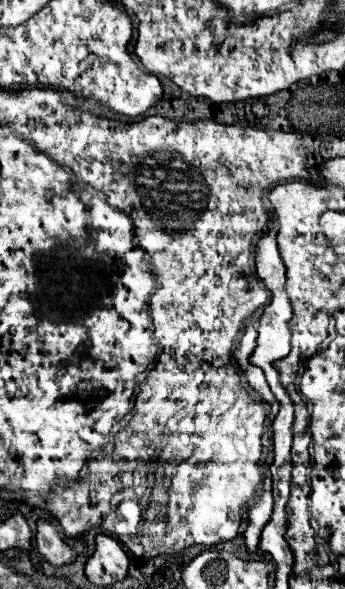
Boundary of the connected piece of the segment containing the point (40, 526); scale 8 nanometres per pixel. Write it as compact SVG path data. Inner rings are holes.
M46 519L36 521L36 549L46 561L58 567L76 559L74 549L68 543L64 543L58 529Z

